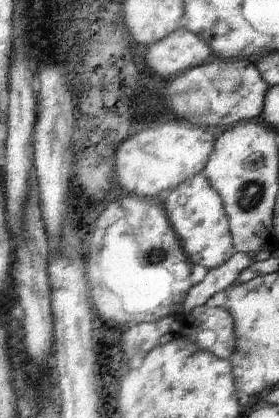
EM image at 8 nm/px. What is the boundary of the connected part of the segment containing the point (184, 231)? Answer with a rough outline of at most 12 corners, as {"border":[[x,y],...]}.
{"border":[[203,173],[164,206],[194,265],[236,252],[221,195]]}

